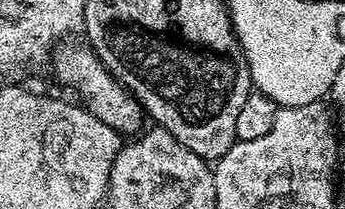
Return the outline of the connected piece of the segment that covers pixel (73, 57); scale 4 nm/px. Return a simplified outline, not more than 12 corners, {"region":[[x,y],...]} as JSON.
{"region":[[89,45],[54,51],[58,80],[125,136],[144,129],[141,101]]}

